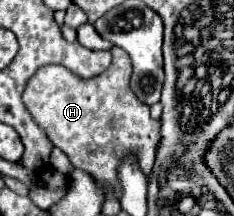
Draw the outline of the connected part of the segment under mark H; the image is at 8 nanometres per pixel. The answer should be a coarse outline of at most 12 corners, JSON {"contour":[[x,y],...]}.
{"contour":[[129,54],[81,80],[39,68],[23,100],[103,194],[137,156],[149,178],[161,122],[129,86]]}

